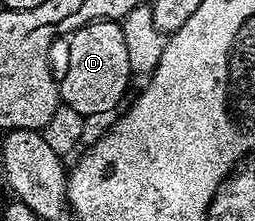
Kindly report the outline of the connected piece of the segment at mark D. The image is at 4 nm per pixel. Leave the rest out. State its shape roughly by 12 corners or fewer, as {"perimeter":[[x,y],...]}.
{"perimeter":[[115,21],[68,38],[59,97],[86,119],[125,97],[127,42]]}

